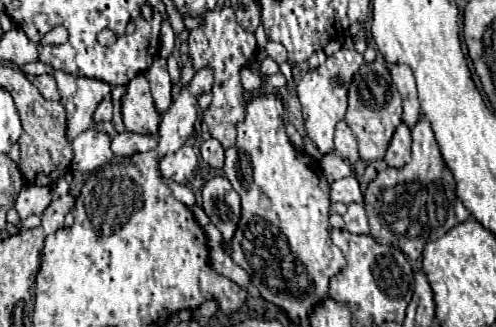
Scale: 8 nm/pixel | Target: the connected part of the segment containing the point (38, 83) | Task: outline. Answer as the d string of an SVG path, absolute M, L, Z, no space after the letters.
M39 75L39 77L35 77L33 79L33 85L39 89L39 93L45 97L45 99L49 99L49 101L59 101L61 97L59 97L59 91L57 91L57 83L53 81L53 77L51 75Z

